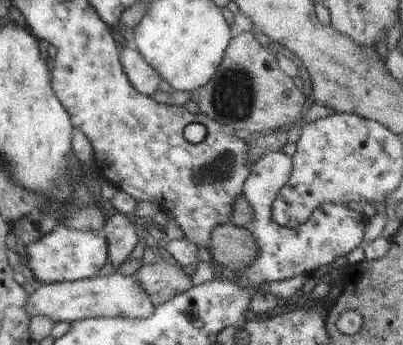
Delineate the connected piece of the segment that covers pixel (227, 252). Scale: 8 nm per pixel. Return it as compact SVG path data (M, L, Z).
M233 223L219 224L212 231L208 249L213 260L239 273L258 256L258 245L251 231Z

